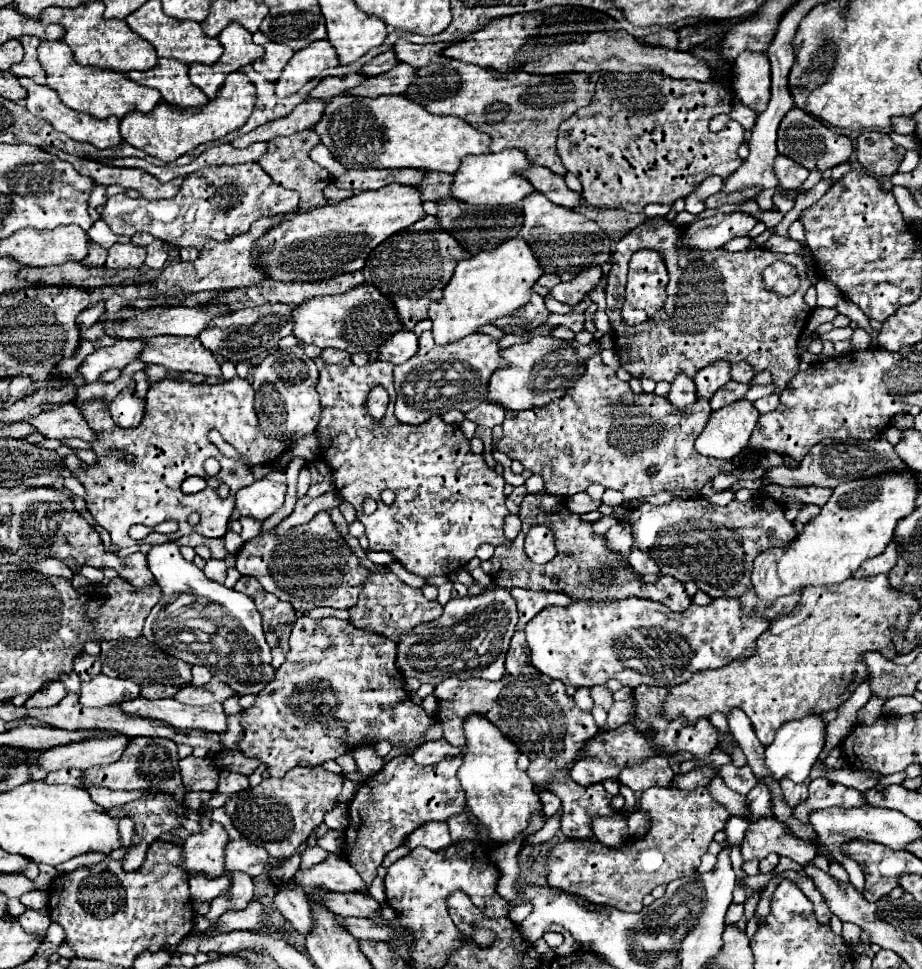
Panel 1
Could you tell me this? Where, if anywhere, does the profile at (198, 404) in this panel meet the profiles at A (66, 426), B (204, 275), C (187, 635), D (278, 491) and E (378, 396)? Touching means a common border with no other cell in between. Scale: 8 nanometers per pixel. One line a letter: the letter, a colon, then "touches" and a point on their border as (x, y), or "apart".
A: touches (90, 426)
B: apart
C: touches (162, 542)
D: touches (239, 490)
E: apart

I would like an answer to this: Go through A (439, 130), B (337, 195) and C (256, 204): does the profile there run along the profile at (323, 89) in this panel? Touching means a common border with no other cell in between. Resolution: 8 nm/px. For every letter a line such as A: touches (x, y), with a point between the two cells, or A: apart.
A: touches (338, 95)
B: apart
C: apart

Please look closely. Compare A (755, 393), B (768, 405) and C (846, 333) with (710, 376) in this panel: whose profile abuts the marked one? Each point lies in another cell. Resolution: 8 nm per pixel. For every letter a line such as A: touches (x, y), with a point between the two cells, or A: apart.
A: apart
B: apart
C: apart

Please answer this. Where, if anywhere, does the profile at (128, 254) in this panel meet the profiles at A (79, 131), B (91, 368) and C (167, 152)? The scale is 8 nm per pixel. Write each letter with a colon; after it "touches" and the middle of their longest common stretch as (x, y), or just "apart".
A: apart
B: apart
C: apart

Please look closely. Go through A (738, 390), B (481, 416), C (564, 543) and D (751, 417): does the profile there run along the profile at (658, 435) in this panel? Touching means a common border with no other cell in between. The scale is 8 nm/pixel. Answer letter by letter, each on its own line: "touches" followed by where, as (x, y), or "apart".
A: touches (710, 405)
B: touches (504, 416)
C: touches (554, 495)
D: touches (708, 455)

